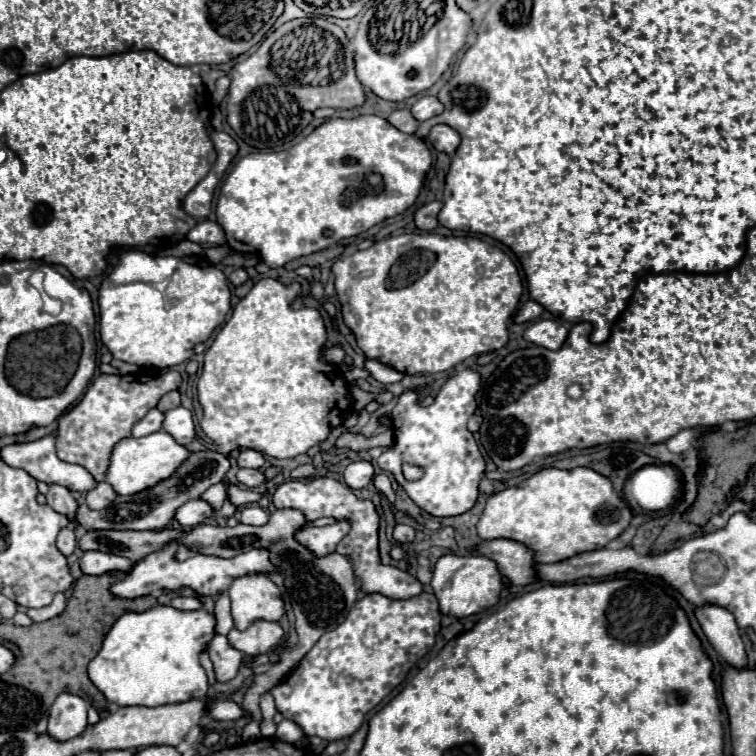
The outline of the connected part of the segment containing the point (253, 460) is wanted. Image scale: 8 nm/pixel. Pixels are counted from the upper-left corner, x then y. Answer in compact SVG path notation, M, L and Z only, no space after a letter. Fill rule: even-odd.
M245 449L239 453L237 457L237 465L239 467L249 467L249 469L261 469L265 465L265 457L259 451L253 449Z

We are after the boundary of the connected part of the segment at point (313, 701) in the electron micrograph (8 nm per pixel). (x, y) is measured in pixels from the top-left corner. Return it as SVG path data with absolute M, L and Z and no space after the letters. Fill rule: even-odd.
M423 591L417 597L401 601L379 593L365 595L353 605L345 621L329 633L323 633L313 649L299 661L295 671L271 689L277 711L281 711L283 717L299 723L305 735L317 735L325 741L351 737L365 721L365 715L377 707L407 677L409 669L433 647L439 627L441 613L433 593Z

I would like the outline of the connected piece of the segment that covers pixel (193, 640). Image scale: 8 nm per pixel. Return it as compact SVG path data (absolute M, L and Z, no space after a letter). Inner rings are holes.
M155 605L141 613L133 613L133 611L123 613L115 621L111 631L105 635L101 643L101 651L95 655L95 659L89 661L87 665L89 679L105 695L107 701L113 701L121 707L125 705L157 707L157 705L191 701L191 699L205 699L209 683L199 663L199 653L203 651L203 645L207 645L213 637L215 637L215 615L205 609L179 611L169 605Z

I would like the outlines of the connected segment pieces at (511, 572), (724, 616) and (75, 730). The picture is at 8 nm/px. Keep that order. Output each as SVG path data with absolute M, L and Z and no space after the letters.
M493 539L473 549L473 555L483 555L495 561L499 573L513 585L527 585L533 579L533 551L511 539Z
M715 605L697 607L695 611L709 643L715 647L715 651L721 655L727 667L733 669L745 669L747 667L747 653L739 635L739 627L733 619L733 615Z
M61 693L51 705L47 733L59 741L73 739L87 727L87 703L73 693Z

